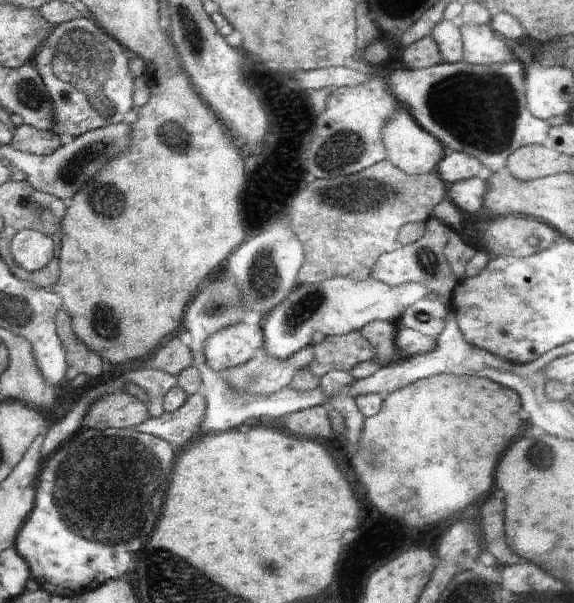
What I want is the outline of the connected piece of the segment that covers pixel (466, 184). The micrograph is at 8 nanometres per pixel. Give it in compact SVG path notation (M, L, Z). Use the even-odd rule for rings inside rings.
M469 178L448 184L447 197L462 211L476 214L482 208L482 198L486 194L488 182L480 178Z

